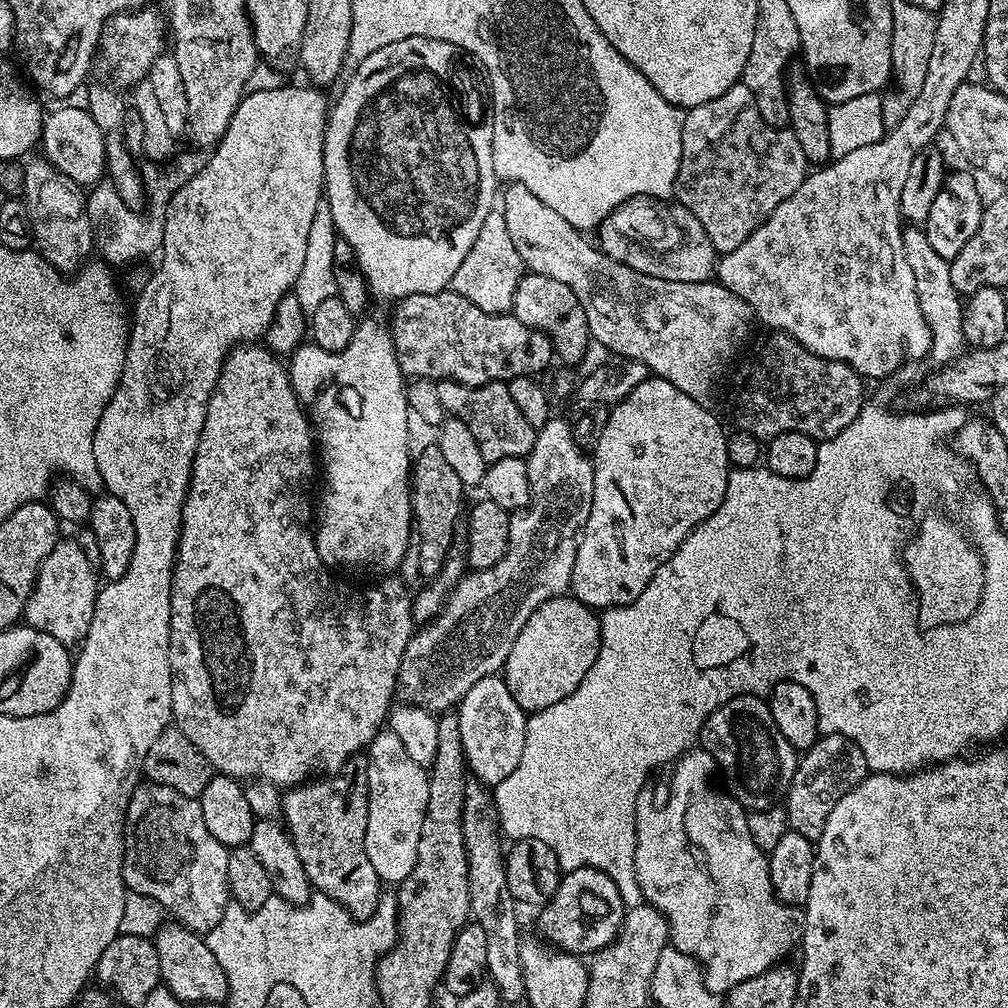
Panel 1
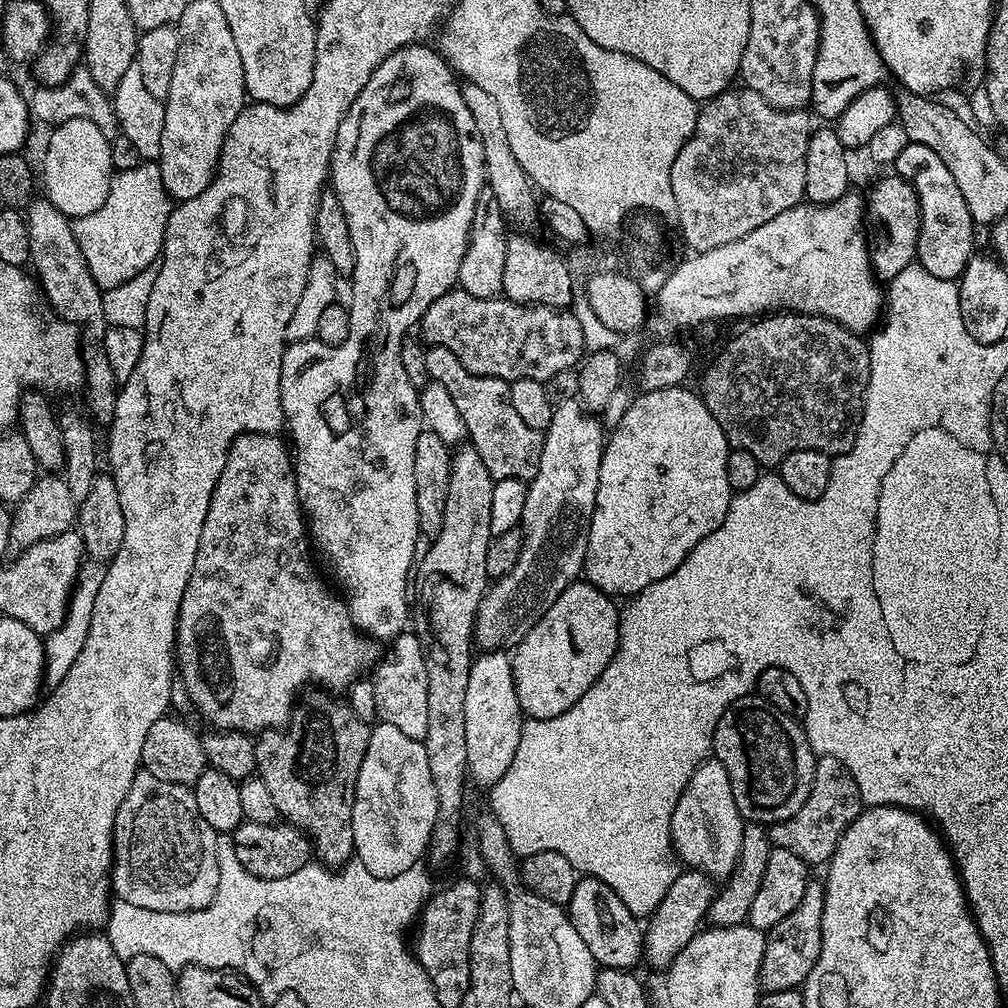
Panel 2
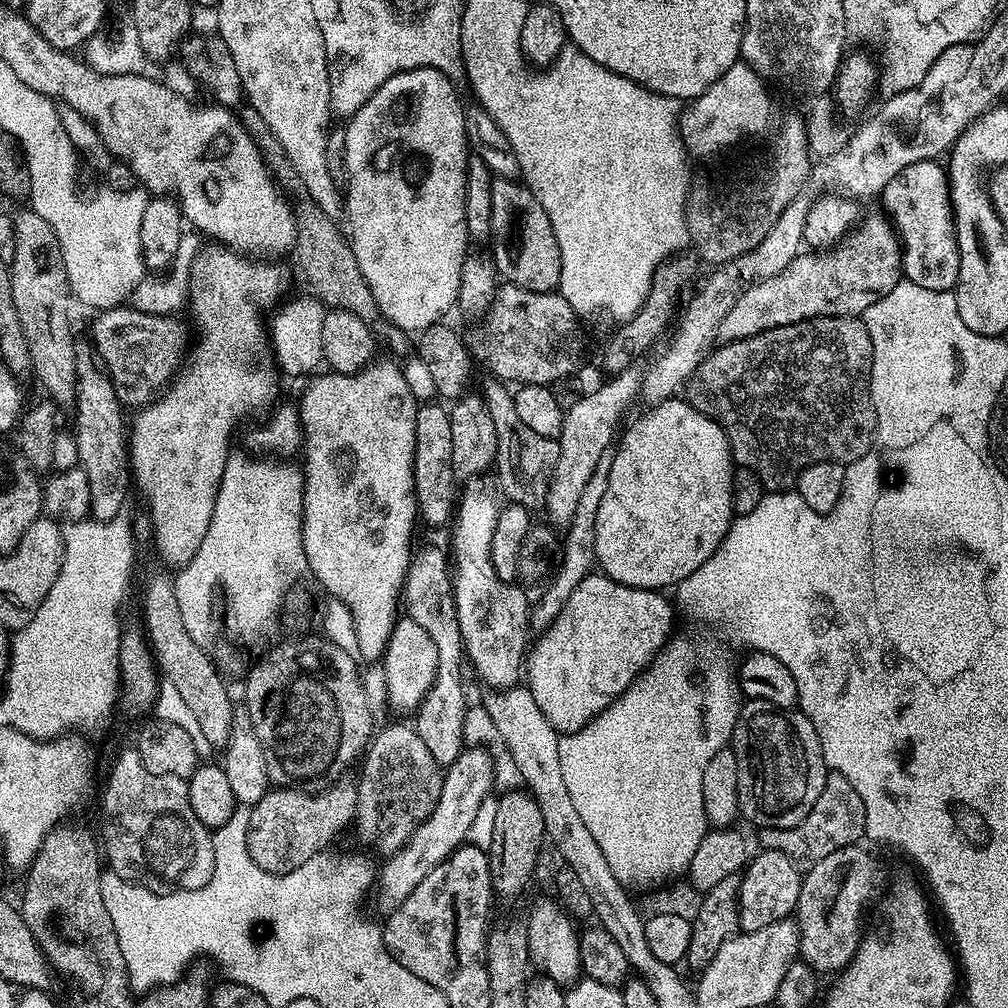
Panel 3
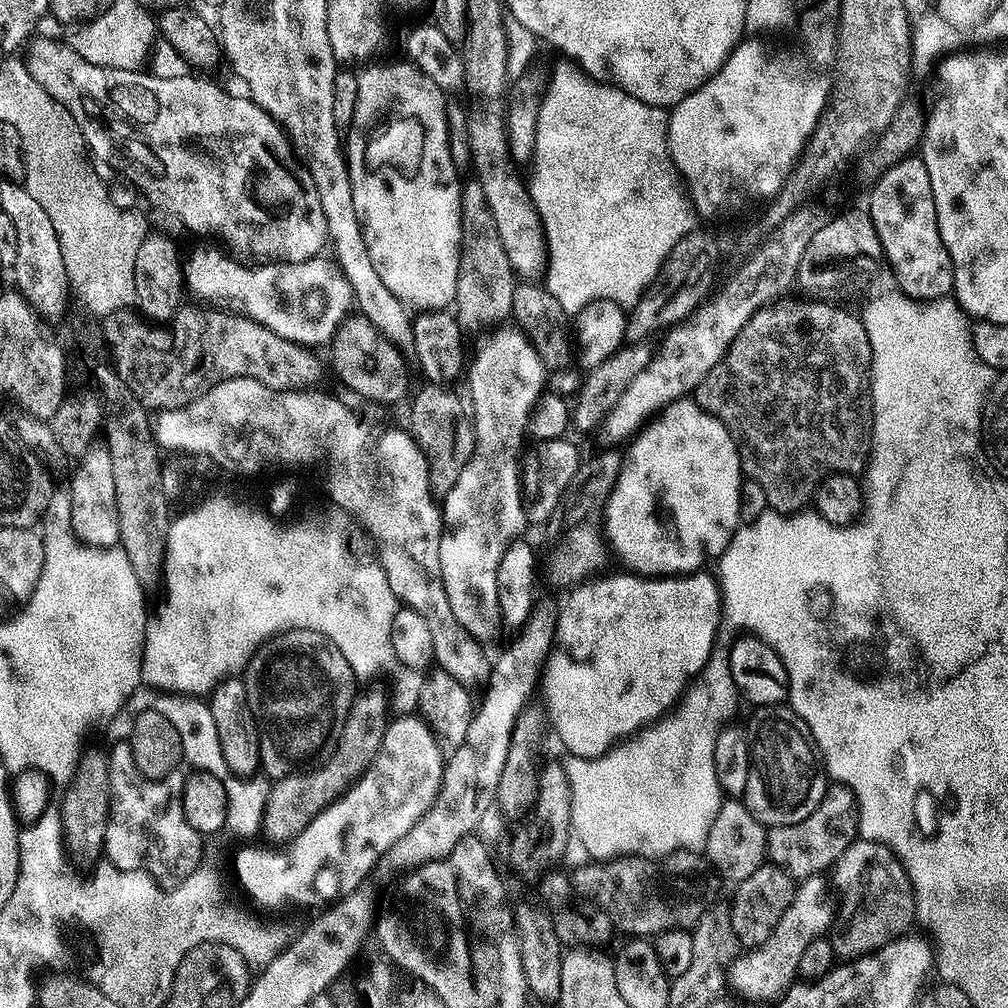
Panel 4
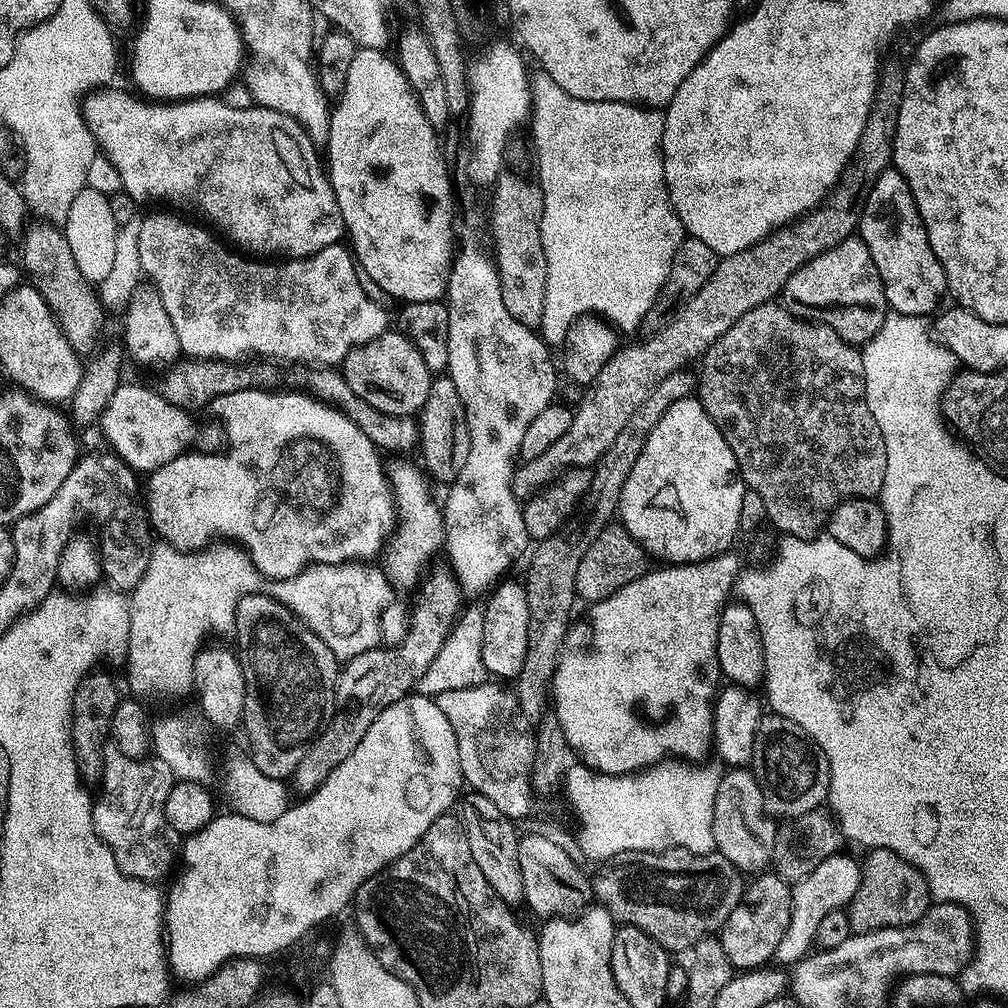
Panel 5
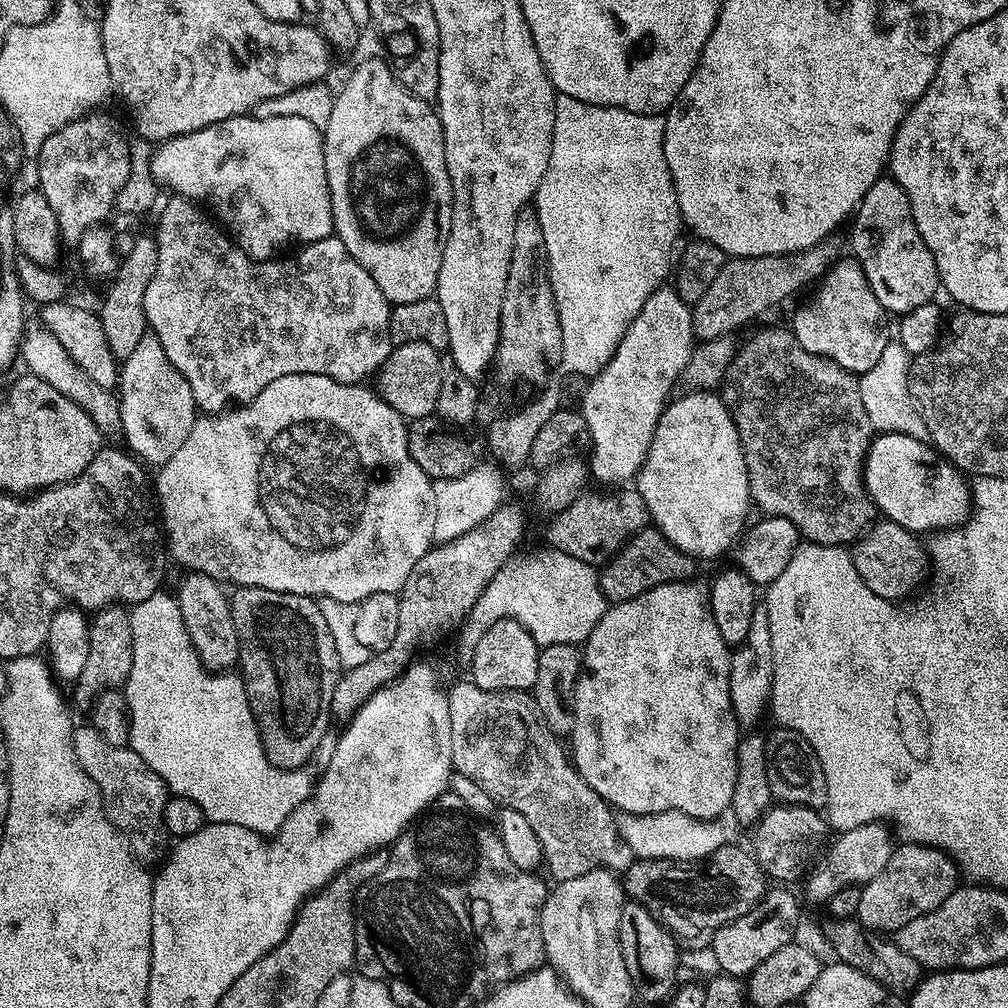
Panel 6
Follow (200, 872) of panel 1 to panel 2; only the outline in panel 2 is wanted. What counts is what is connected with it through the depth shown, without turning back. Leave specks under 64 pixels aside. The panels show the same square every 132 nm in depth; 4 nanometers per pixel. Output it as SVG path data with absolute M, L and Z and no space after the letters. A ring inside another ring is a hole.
M139 771L122 802L112 831L114 863L111 891L134 906L159 912L197 912L216 896L220 889L220 851L216 845L217 832L202 818L195 791L174 782L162 782L154 774Z

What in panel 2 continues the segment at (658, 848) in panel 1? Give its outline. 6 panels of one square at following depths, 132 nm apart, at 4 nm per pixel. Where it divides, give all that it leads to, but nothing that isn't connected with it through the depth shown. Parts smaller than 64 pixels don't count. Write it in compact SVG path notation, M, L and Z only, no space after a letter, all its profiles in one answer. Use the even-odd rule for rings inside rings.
M715 758L705 760L696 767L682 798L678 798L678 806L674 806L672 847L679 863L692 870L703 870L712 878L727 878L736 868L745 823L734 802L726 766Z

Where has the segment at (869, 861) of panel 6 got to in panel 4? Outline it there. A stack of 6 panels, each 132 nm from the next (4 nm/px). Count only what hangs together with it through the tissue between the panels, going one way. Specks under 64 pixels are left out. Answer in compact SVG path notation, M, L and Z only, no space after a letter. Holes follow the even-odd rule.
M819 874L796 884L796 896L790 906L786 906L786 914L782 914L782 922L778 922L774 934L766 938L761 948L745 951L731 964L731 987L736 987L742 995L752 1000L771 1001L797 979L799 963L806 946L816 937L823 937L834 924L834 896L828 893L828 884L824 879Z

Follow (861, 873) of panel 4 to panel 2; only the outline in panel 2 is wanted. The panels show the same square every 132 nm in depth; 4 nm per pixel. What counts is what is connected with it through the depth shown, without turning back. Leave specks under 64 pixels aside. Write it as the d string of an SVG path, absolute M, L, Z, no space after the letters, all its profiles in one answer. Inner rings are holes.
M809 882L802 902L794 914L786 914L778 926L766 934L764 957L760 967L760 987L765 993L799 989L804 979L814 970L818 954L822 950L822 906L824 905L824 885L820 882Z

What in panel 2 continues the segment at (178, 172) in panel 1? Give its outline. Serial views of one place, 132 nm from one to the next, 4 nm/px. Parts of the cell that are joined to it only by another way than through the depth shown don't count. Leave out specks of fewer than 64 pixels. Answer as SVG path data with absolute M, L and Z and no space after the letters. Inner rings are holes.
M144 160L131 170L114 174L101 208L73 223L76 241L90 266L91 276L101 289L130 280L159 259L171 209L172 200L162 182L159 163Z

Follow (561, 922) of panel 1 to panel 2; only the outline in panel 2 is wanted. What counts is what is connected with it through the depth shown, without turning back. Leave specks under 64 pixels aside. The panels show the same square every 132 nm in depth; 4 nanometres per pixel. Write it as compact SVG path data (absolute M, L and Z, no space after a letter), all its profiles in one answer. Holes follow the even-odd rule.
M584 876L577 879L574 886L574 894L566 906L566 911L574 930L586 942L590 954L594 954L597 965L600 968L626 968L635 969L636 963L641 962L644 956L644 935L642 933L642 924L637 917L622 906L622 898L593 876Z

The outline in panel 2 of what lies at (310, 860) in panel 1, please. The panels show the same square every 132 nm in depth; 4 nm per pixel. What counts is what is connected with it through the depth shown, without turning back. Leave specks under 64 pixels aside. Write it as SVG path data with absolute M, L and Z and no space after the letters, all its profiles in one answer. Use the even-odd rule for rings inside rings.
M324 690L316 691L320 692L310 693L304 701L301 699L293 707L283 730L264 730L259 733L255 741L256 767L259 779L266 782L266 790L270 790L270 795L274 798L277 817L299 828L312 841L315 859L336 870L353 859L356 851L352 825L354 794L358 770L362 770L362 758L366 758L366 746L370 742L372 728L350 705L335 700L332 697L335 695Z

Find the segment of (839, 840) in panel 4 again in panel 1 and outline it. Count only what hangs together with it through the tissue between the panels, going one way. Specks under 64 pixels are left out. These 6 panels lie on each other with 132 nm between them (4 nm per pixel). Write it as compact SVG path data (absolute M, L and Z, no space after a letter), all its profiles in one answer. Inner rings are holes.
M842 734L821 735L796 761L794 778L788 787L788 794L782 801L784 813L788 816L789 829L802 838L813 842L822 838L822 830L826 830L826 818L830 818L830 810L838 806L838 798L842 798L854 786L858 786L869 775L866 754L858 750L850 738Z

